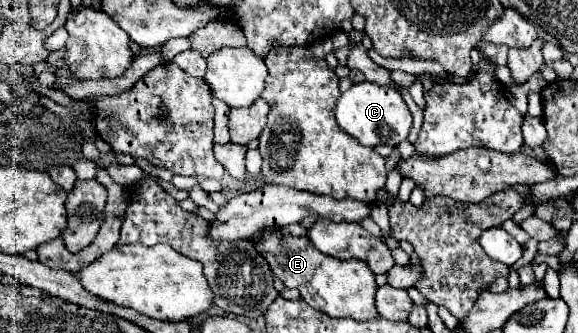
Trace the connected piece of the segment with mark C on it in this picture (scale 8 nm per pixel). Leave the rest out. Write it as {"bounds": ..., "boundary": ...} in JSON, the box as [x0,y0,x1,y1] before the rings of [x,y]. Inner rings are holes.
{"bounds":[336,82,412,146],"boundary":[[[360,82],[352,84],[352,88],[340,96],[336,104],[336,122],[344,132],[354,136],[364,146],[398,146],[402,140],[406,140],[412,128],[412,114],[396,88]]]}

